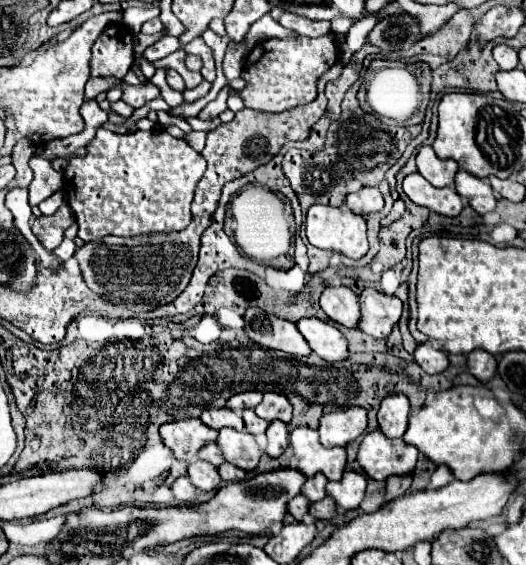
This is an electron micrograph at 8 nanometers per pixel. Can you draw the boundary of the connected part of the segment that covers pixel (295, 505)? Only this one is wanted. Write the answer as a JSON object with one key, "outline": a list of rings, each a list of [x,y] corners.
{"outline":[[[297,495],[295,499],[291,499],[291,501],[287,503],[287,511],[289,511],[297,521],[301,521],[301,519],[305,517],[307,507],[309,507],[309,499],[305,499],[303,495]]]}

